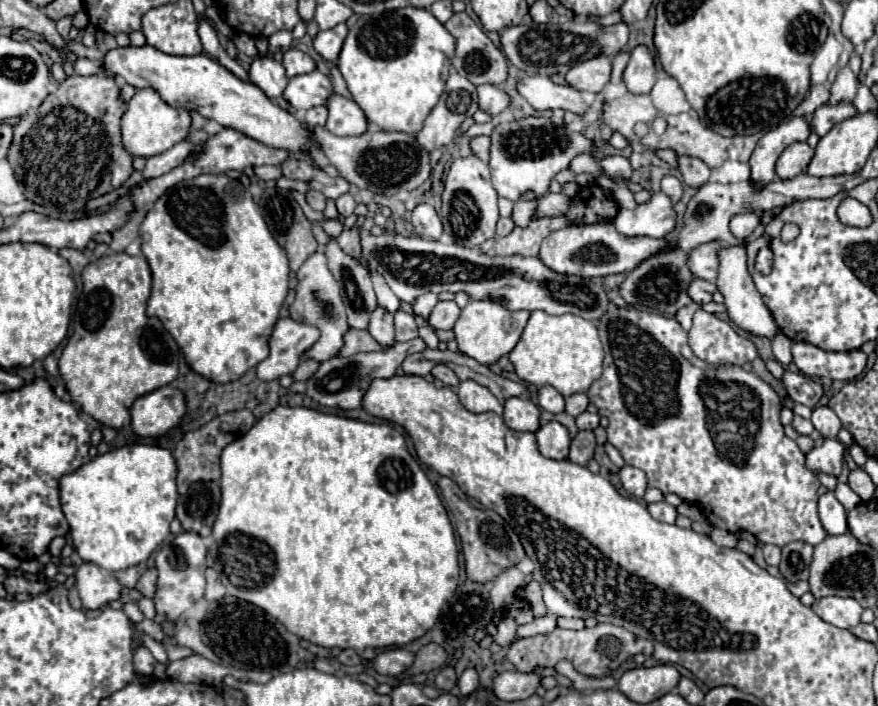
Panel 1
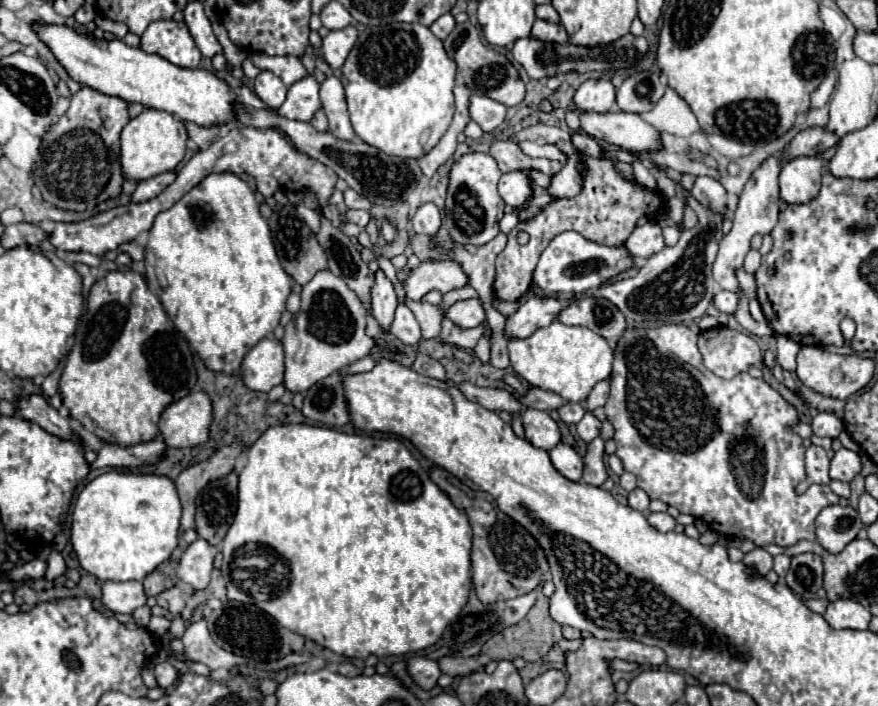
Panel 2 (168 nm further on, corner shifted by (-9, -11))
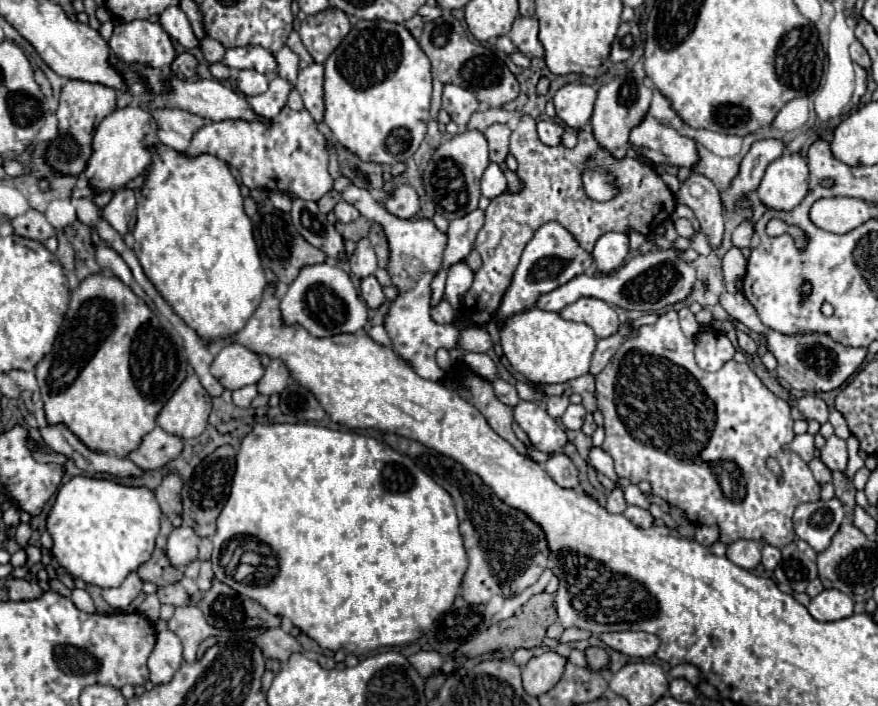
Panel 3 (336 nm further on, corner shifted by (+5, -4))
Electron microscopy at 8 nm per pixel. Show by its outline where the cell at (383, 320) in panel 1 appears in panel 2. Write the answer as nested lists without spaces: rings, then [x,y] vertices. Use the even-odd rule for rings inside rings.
[[[377,270],[377,274],[375,274],[375,284],[371,288],[371,296],[373,296],[371,314],[379,322],[379,328],[383,332],[389,332],[395,310],[397,310],[397,296],[395,296],[395,290],[393,290],[389,278],[383,274],[383,270]]]

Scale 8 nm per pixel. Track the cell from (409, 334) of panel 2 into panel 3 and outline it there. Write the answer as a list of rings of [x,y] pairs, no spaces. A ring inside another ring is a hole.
[[[375,275],[361,279],[361,297],[367,301],[369,307],[379,307],[385,301],[385,295],[383,295],[381,285],[375,279]]]

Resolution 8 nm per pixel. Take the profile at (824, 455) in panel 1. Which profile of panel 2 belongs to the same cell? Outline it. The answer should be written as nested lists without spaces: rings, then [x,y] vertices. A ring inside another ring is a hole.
[[[841,448],[839,452],[835,452],[833,460],[831,460],[831,478],[833,480],[841,480],[841,482],[851,482],[861,470],[861,460],[859,454]]]

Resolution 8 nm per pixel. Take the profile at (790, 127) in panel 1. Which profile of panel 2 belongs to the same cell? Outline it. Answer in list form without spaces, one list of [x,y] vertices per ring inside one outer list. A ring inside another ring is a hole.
[[[777,152],[771,158],[767,158],[753,172],[751,186],[745,186],[741,196],[739,196],[739,204],[737,204],[737,210],[733,214],[733,228],[719,242],[719,252],[717,252],[717,258],[715,258],[715,264],[713,264],[713,278],[723,290],[737,292],[735,270],[743,266],[743,258],[749,252],[751,238],[755,234],[769,234],[777,224],[779,204],[781,204],[781,198],[779,198],[779,174],[781,174],[781,168],[783,168],[783,160],[781,160],[781,152]]]

